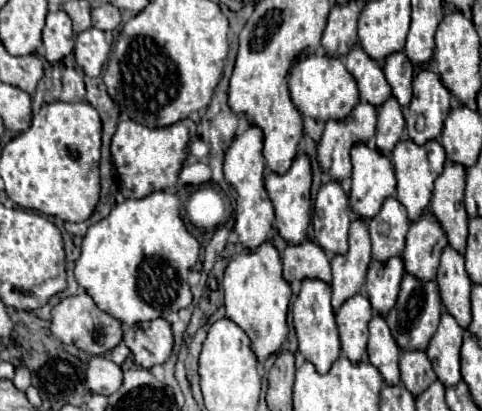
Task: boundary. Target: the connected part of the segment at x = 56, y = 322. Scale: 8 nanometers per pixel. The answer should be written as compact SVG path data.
M78 293L72 297L62 299L52 309L52 327L56 339L60 339L66 345L76 345L78 349L90 353L90 355L106 355L110 353L120 341L122 341L122 321L108 315L106 311L98 309L94 299L88 293Z

